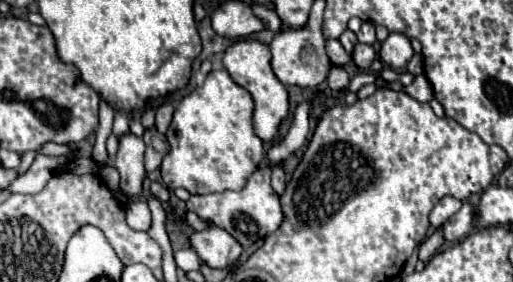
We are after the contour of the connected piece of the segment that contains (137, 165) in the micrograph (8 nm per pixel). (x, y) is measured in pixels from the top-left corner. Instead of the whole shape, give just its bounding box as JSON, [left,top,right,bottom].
[113,133,145,197]

